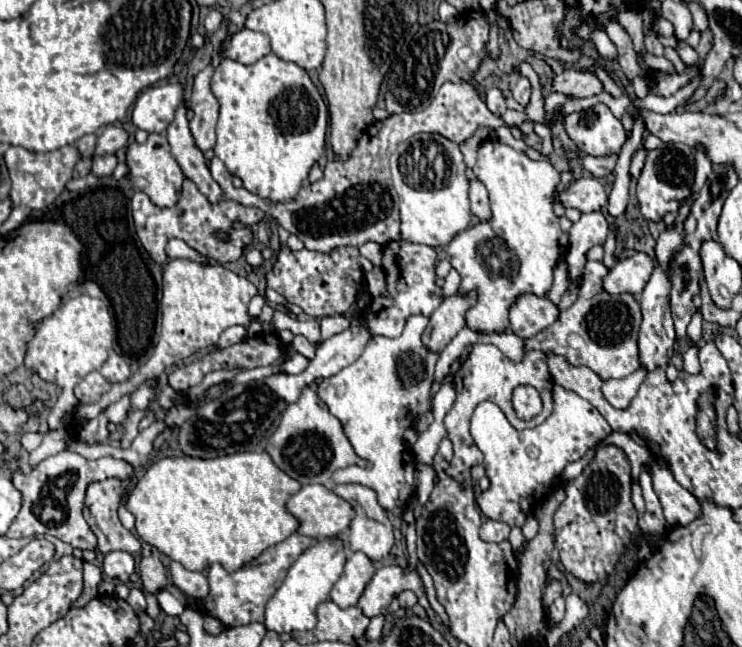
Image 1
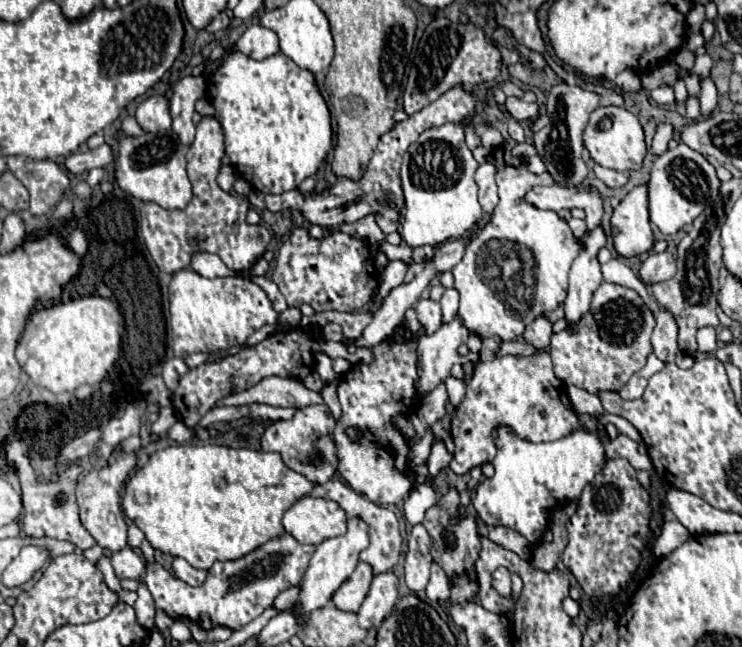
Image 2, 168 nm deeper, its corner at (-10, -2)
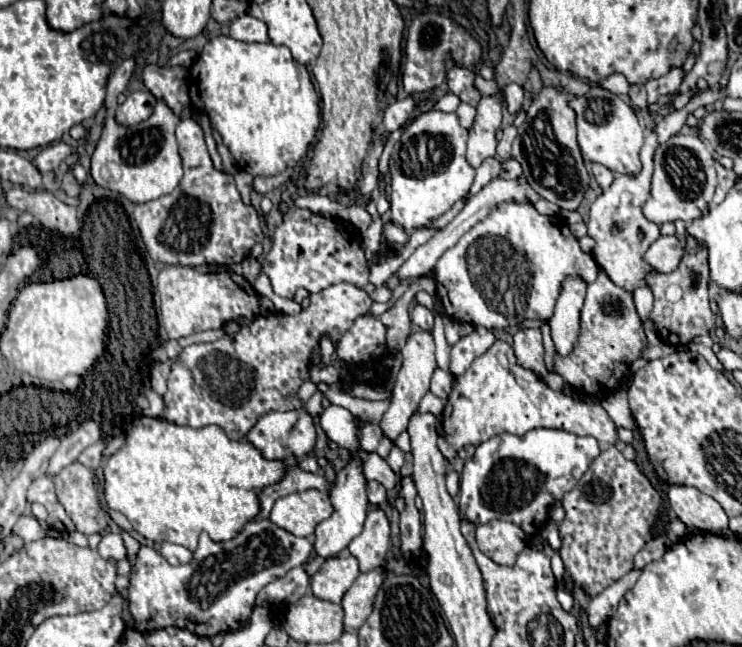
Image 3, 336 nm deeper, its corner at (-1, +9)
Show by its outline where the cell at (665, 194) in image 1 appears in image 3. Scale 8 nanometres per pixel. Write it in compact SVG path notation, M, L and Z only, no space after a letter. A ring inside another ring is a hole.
M674 135L654 153L652 191L644 205L644 217L656 225L676 219L698 219L708 209L716 189L714 157L696 135Z

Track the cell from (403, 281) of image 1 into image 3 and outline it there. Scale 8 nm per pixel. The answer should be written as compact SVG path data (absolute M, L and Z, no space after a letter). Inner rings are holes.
M416 303L412 309L410 309L410 317L412 317L412 323L424 331L430 331L432 325L434 325L434 317L432 317L432 311L420 303Z

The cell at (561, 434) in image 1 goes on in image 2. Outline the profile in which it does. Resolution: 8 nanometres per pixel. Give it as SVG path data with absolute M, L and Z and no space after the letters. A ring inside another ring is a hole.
M579 414L579 422L581 430L575 430L561 440L541 444L517 438L507 426L497 430L497 456L493 460L495 474L477 486L473 496L477 516L487 526L515 528L515 532L531 540L531 544L539 544L543 540L551 510L563 502L577 500L583 488L607 462L599 438L603 426L597 426L589 414Z

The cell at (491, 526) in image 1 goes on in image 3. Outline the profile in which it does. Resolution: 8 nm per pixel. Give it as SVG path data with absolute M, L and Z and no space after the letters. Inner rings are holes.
M488 521L476 529L476 541L482 553L500 565L514 565L518 553L528 545L528 537L514 523Z

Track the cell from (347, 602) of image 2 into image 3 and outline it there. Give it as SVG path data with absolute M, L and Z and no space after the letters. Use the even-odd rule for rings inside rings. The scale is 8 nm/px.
M352 555L334 557L330 561L324 561L320 571L312 577L312 591L324 601L340 603L358 575L358 561Z

